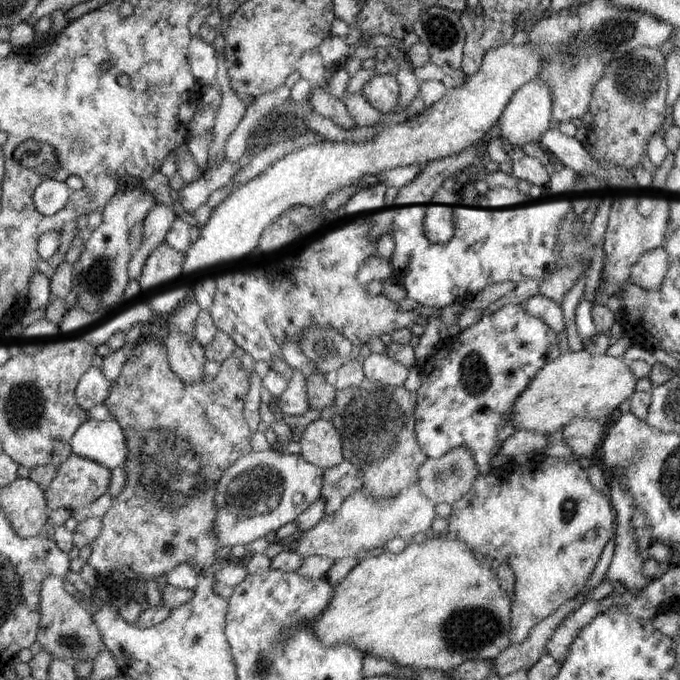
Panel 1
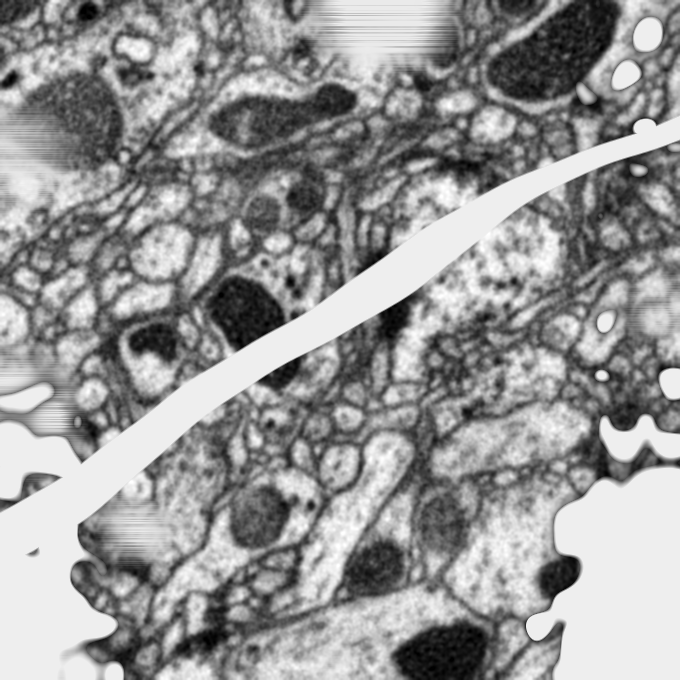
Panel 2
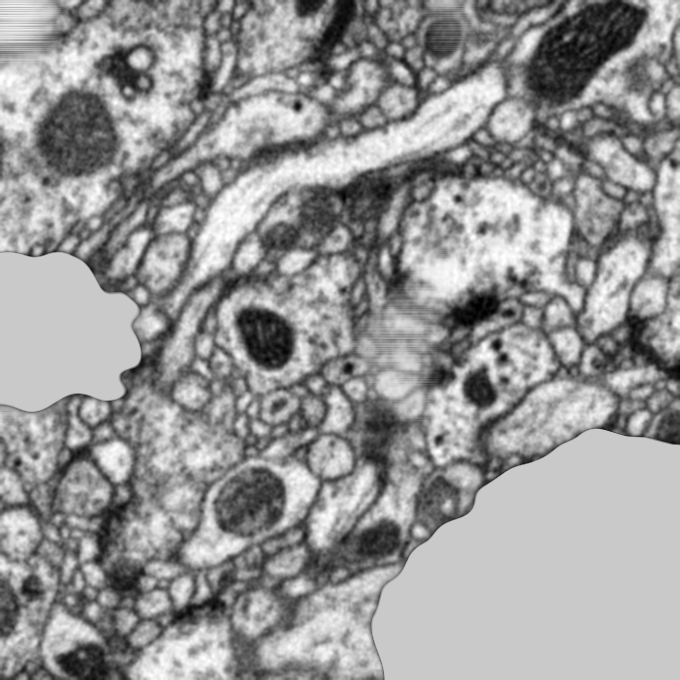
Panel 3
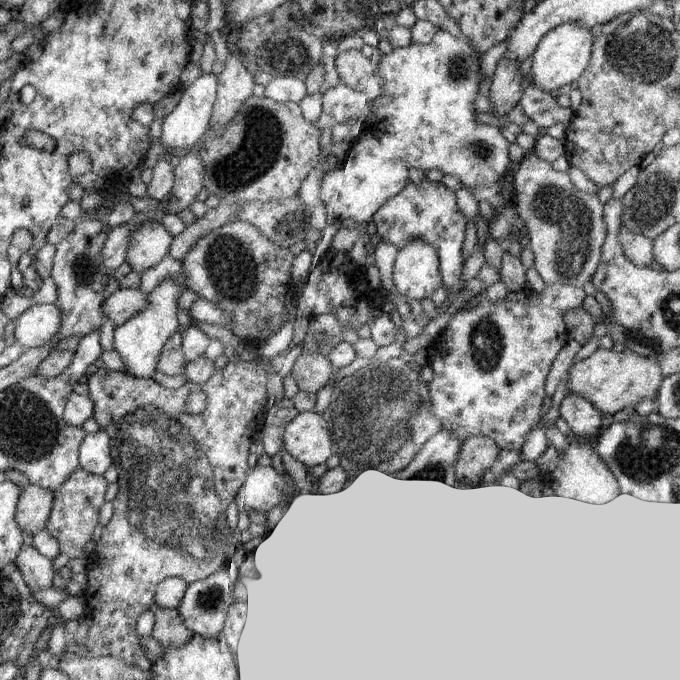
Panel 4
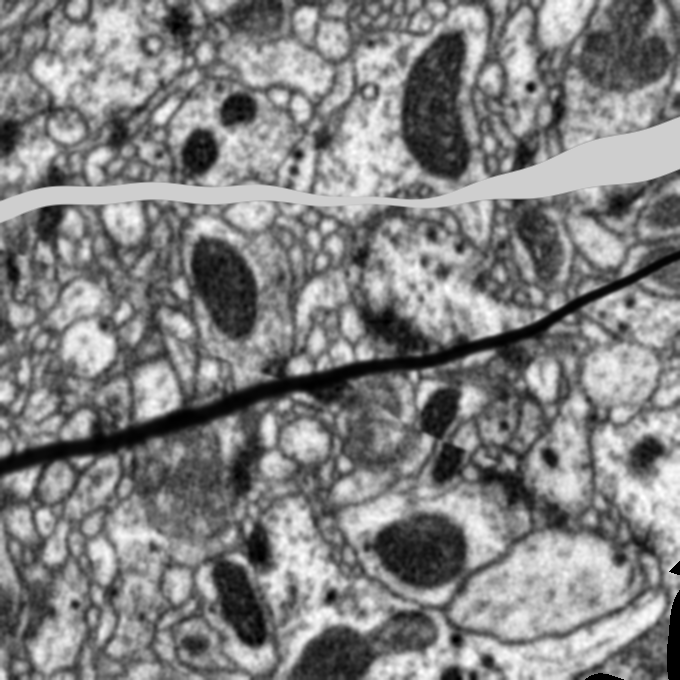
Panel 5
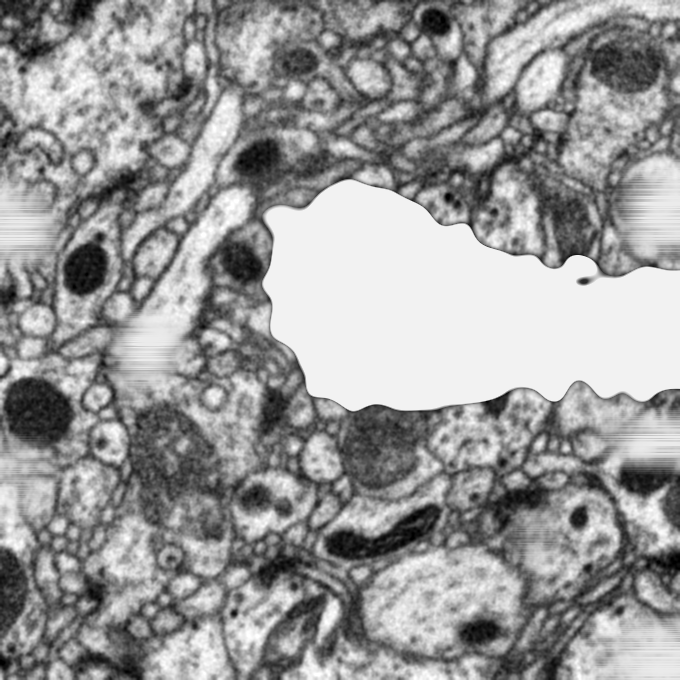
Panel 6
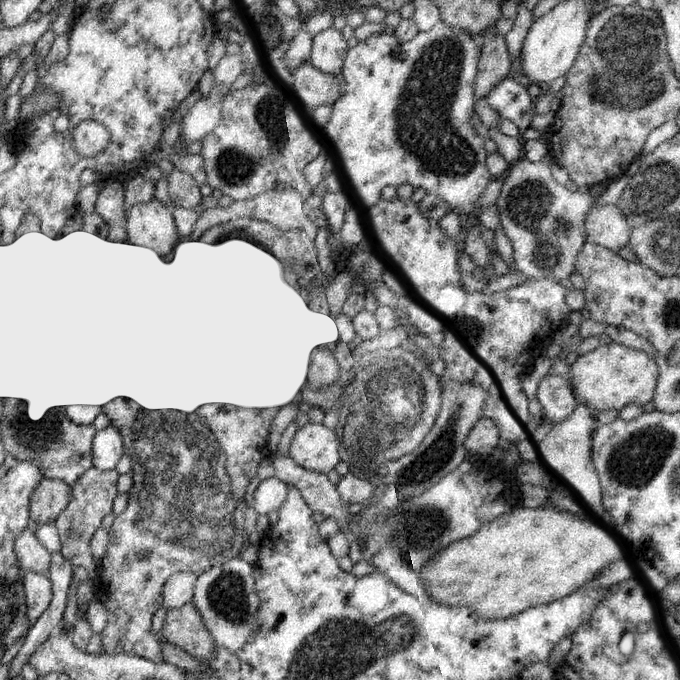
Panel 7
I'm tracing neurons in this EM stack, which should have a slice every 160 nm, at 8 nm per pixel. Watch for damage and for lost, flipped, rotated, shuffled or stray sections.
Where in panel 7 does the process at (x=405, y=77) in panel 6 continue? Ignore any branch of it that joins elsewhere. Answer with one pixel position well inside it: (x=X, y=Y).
(x=315, y=89)

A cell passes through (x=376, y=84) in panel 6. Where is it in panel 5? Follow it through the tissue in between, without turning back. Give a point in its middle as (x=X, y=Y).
(x=334, y=40)

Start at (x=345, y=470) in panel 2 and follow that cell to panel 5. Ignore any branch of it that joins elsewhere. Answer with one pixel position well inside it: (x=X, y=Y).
(x=309, y=443)

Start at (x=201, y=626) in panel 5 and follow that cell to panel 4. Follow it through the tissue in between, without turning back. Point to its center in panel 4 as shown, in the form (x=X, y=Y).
(x=169, y=631)

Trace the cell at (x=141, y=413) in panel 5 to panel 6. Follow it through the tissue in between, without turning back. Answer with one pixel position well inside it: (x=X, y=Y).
(x=175, y=308)

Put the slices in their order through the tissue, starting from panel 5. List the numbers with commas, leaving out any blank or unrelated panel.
5, 7, 4, 6, 1, 3, 2

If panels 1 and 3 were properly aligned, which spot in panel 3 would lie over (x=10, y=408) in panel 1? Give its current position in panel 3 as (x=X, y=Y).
(x=8, y=421)

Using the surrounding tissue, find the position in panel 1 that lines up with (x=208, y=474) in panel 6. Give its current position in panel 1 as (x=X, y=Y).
(x=203, y=468)

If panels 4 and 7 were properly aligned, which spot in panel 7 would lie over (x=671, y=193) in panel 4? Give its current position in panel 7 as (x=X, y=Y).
(x=659, y=194)

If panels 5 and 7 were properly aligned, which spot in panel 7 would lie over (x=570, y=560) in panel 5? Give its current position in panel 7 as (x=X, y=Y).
(x=571, y=524)

